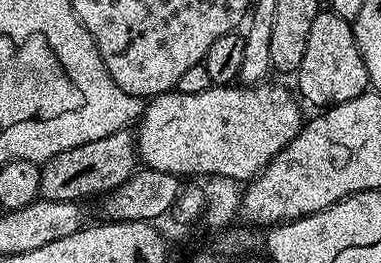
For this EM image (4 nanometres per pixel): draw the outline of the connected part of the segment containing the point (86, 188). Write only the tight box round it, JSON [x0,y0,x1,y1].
[39,128,139,202]

